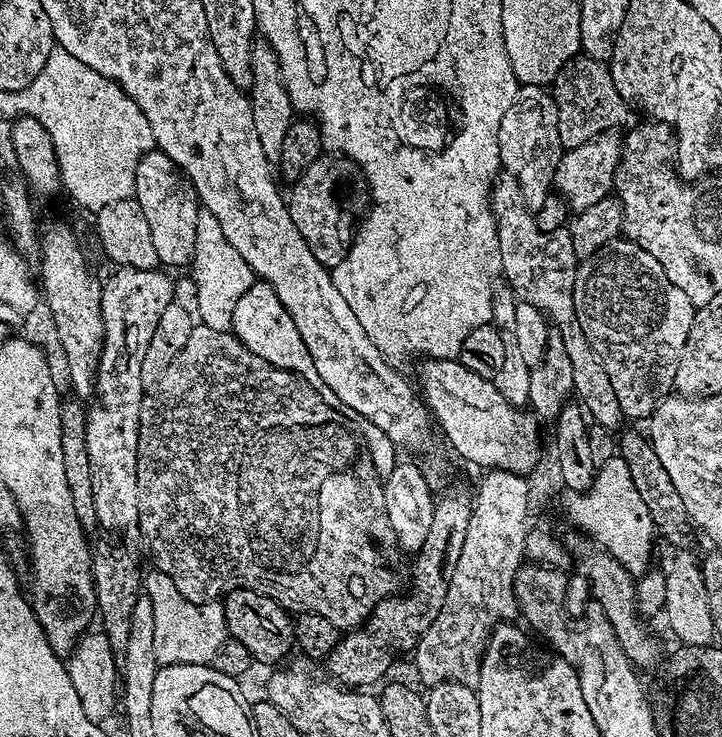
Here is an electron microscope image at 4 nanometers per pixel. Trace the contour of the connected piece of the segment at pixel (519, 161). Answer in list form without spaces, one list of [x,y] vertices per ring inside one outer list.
[[[525,84],[521,87],[514,106],[506,110],[505,116],[502,117],[502,126],[498,126],[498,150],[503,171],[509,172],[518,182],[522,190],[522,202],[526,202],[528,211],[535,214],[542,206],[542,202],[546,202],[546,198],[553,195],[558,162],[562,155],[558,138],[558,106],[551,91],[535,84]]]

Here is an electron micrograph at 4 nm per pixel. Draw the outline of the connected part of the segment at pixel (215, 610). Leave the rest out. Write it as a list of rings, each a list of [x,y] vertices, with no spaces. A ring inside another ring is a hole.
[[[155,570],[149,571],[142,580],[143,595],[148,596],[154,608],[155,631],[154,652],[160,666],[165,664],[206,664],[213,662],[223,642],[220,641],[220,616],[224,613],[224,605],[220,602],[195,604],[190,602],[174,586],[174,582],[166,574]]]

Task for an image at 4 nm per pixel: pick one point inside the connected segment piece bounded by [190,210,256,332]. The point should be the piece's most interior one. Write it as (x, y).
(221, 277)

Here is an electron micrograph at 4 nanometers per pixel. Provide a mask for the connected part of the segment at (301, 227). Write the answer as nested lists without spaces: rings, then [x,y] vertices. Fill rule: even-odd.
[[[321,154],[313,164],[306,166],[304,173],[295,180],[291,188],[292,193],[287,193],[286,203],[294,226],[298,226],[298,234],[306,238],[306,246],[310,246],[310,254],[314,254],[314,258],[318,258],[318,262],[322,262],[324,268],[329,270],[336,268],[338,262],[346,258],[352,239],[356,237],[357,227],[370,204],[370,189],[363,172],[356,163],[347,160],[345,156]]]

